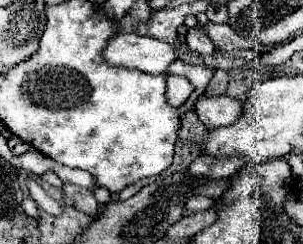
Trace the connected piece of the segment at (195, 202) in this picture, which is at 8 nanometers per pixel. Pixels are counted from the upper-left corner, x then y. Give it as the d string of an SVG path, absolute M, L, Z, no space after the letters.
M193 195L187 199L186 209L189 213L207 210L213 207L215 201L203 195Z

